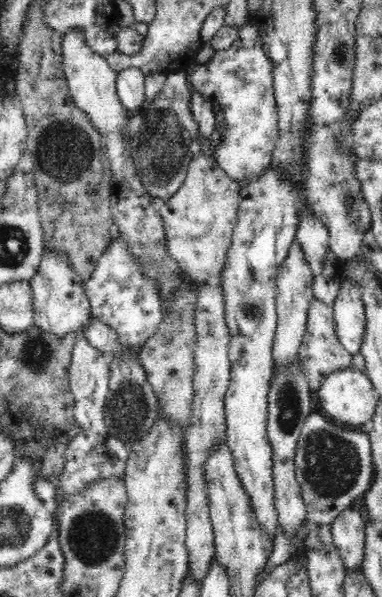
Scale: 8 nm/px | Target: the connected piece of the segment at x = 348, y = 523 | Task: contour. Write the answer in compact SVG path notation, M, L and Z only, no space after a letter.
M351 507L344 509L330 523L332 538L346 570L362 571L366 542L366 523L363 515Z

